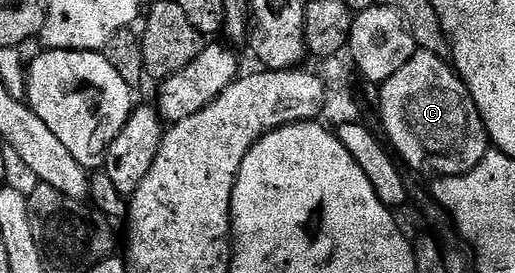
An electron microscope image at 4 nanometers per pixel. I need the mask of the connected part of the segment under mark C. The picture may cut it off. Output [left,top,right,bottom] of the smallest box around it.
[380,48,487,178]

